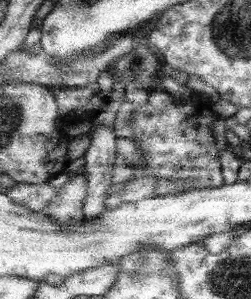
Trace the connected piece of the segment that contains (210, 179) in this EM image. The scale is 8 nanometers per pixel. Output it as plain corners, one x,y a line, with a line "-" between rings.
195,93
188,99
176,100
174,98
171,105
165,106
162,109
153,108
148,103
139,108
127,99
122,101
120,109
117,113
117,118
114,121
116,133
119,138
128,138
137,140
141,143
142,157
146,159
146,168
142,170
139,168
136,171
136,176
124,183
121,191
122,201
127,203
132,201
137,203
150,197
155,197
158,194
157,182
163,179
169,181
178,181
179,183
190,183
192,188
203,189
208,187
219,187
223,184
221,176
221,164
219,163
219,152
216,146
215,137
213,136
213,123
220,115
214,108
212,98
202,98
199,94

